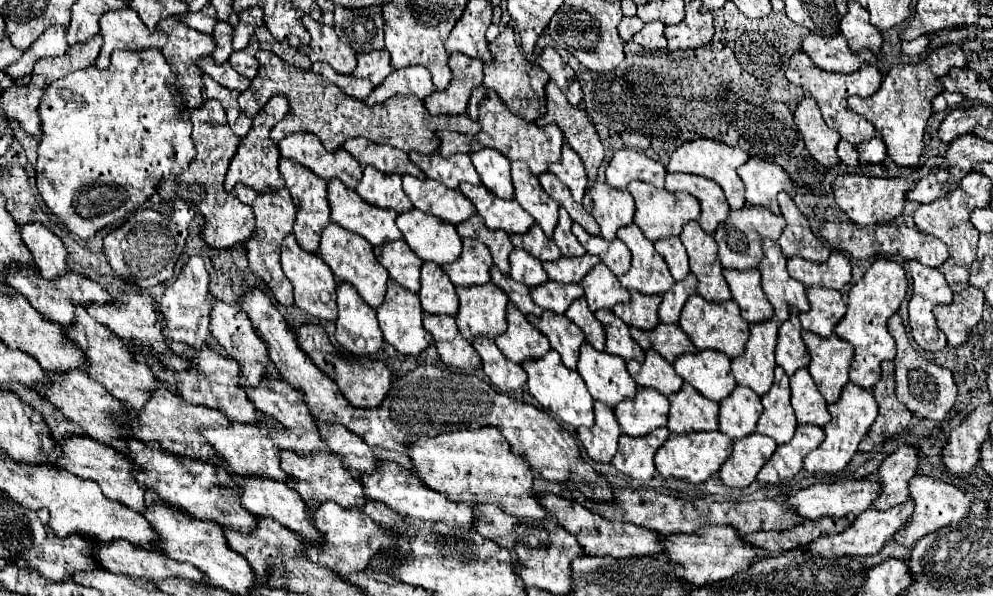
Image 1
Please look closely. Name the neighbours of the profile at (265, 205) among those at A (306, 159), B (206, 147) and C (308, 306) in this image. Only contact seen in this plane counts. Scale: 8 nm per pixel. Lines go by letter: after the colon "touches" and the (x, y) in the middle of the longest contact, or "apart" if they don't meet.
A: apart
B: touches (252, 212)
C: touches (283, 270)

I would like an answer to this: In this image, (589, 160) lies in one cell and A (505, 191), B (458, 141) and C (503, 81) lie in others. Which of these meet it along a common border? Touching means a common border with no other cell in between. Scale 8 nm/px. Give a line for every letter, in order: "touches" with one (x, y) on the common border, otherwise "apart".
A: apart
B: touches (552, 124)
C: touches (545, 101)

